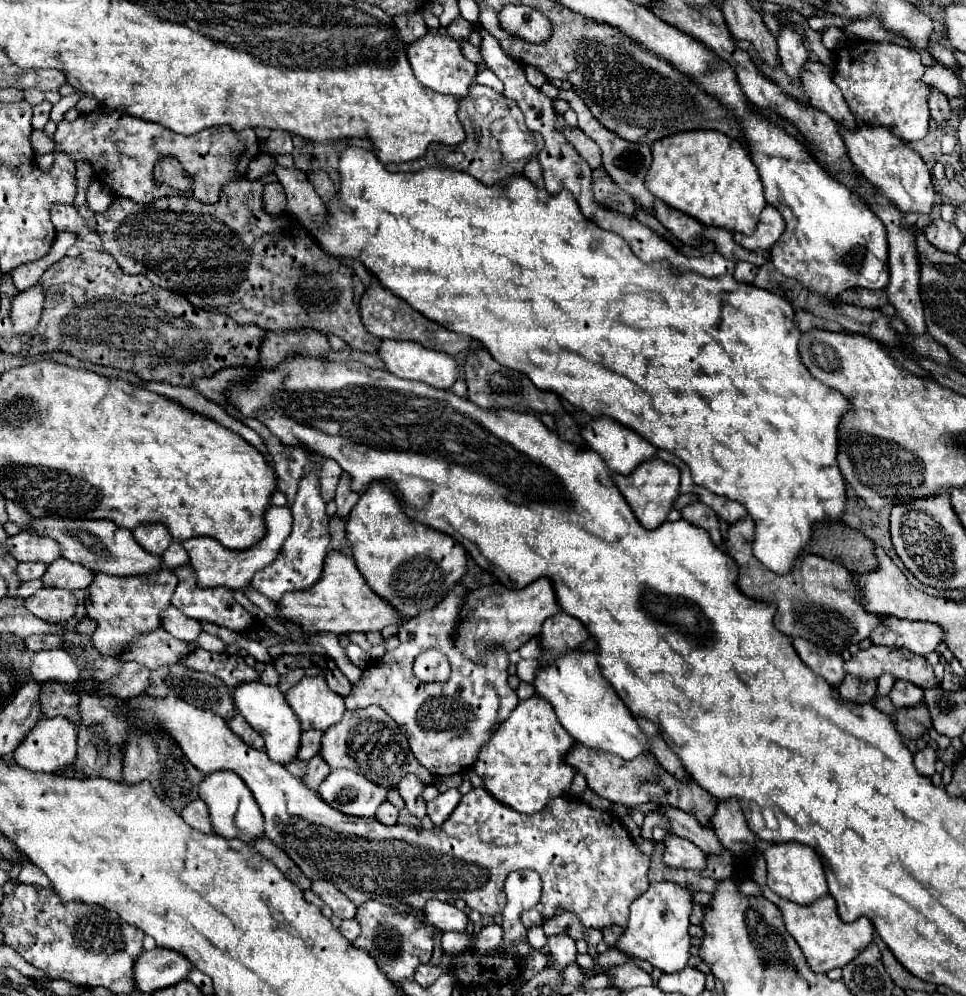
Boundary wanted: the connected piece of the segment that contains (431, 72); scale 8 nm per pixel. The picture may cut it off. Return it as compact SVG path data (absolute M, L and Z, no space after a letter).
M426 33L424 37L416 39L414 43L408 45L406 55L410 59L410 65L414 69L414 75L418 77L418 81L438 93L446 93L446 95L454 95L454 97L466 97L468 95L468 87L476 77L476 65L472 61L468 61L462 53L460 53L460 45L458 41L454 41L450 35L442 33L442 35L434 35L434 33Z

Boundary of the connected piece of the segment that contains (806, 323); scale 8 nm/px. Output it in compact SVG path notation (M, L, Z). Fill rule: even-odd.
M796 311L794 323L796 323L796 327L798 327L800 331L808 331L808 329L816 327L816 325L814 325L814 315L808 313L808 311Z

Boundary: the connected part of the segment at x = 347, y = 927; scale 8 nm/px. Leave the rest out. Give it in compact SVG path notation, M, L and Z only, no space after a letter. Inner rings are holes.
M348 919L348 921L342 921L342 925L340 925L340 933L348 939L348 941L354 941L358 935L360 935L360 925L352 919Z

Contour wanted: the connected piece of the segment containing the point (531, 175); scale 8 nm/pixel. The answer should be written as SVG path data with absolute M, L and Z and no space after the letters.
M532 157L528 163L526 163L526 167L524 167L524 177L526 179L530 179L536 187L544 187L544 181L542 181L542 167L540 167L540 163L538 163L538 159L536 157Z

